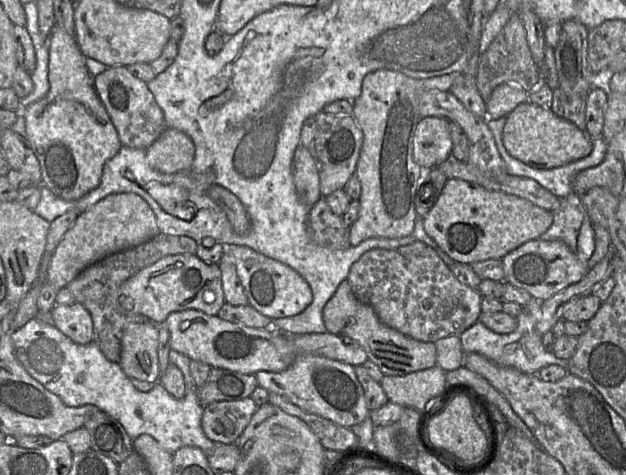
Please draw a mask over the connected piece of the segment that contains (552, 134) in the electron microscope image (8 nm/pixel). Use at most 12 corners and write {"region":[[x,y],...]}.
{"region":[[529,101],[506,116],[511,156],[538,169],[593,150],[587,131]]}

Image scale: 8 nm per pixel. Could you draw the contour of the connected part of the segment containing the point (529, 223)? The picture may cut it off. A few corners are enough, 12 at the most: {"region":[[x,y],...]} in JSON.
{"region":[[453,178],[422,221],[450,258],[502,259],[552,211]]}

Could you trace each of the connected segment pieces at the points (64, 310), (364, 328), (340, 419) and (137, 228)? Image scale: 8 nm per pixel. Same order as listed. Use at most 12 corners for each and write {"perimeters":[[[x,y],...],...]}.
{"perimeters":[[[81,303],[55,304],[54,325],[73,342],[93,341]],[[347,279],[326,332],[359,345],[384,376],[436,365],[434,343],[384,325]],[[298,354],[259,387],[351,428],[369,416],[354,367]],[[110,194],[81,213],[50,257],[67,287],[88,266],[159,233],[141,196]]]}

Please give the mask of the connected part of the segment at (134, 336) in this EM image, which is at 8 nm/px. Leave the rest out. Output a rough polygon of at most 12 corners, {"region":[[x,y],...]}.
{"region":[[158,325],[126,328],[118,363],[130,379],[159,381]]}

